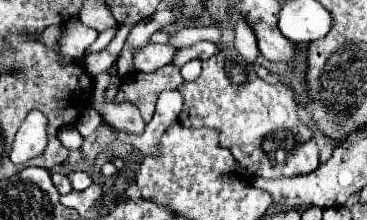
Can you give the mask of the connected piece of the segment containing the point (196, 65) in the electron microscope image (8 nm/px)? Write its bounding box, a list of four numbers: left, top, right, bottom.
[181,60,201,82]

